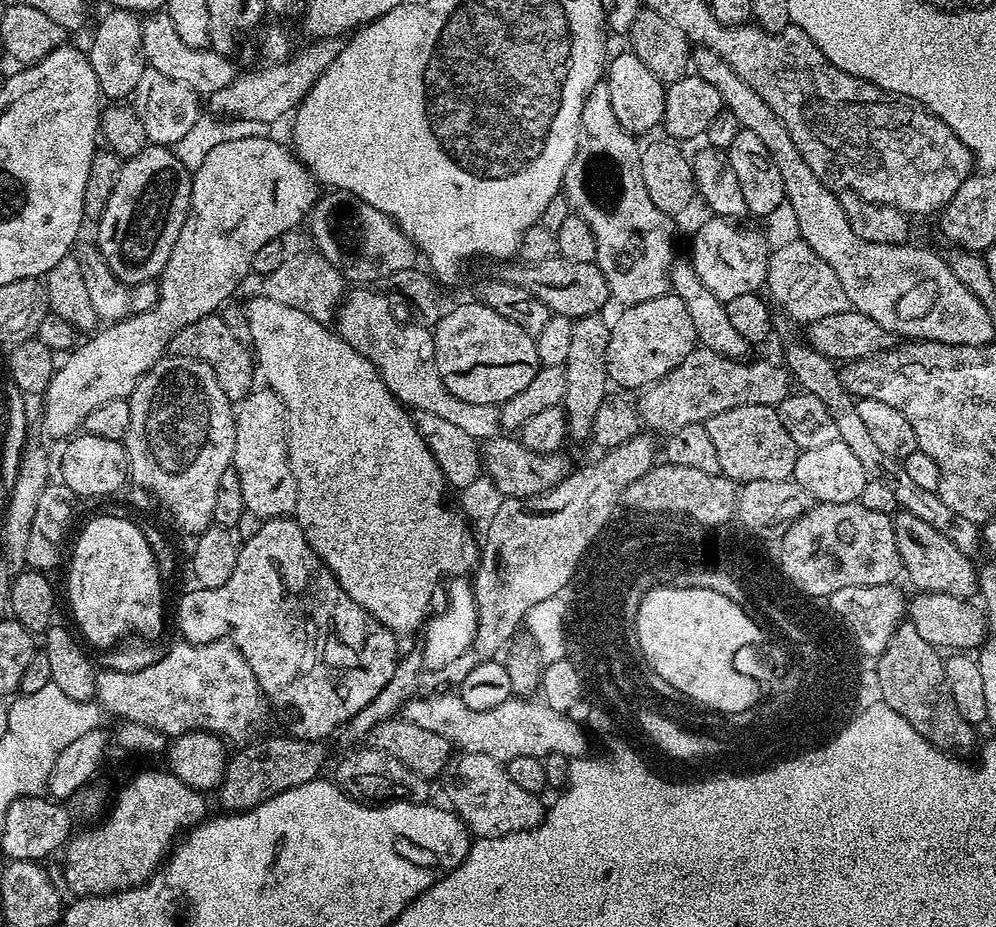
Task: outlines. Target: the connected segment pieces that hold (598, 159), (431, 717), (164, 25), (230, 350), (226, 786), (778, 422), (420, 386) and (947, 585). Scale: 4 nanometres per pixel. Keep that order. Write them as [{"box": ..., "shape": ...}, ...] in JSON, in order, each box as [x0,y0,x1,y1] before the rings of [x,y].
[{"box":[562,82,678,306],"shape":[[[601,82],[592,87],[592,93],[586,98],[580,115],[580,134],[576,137],[574,158],[564,175],[562,194],[567,198],[573,213],[590,226],[596,243],[594,263],[602,270],[602,278],[606,278],[609,297],[617,300],[620,306],[646,302],[650,298],[658,298],[669,291],[669,273],[672,270],[678,253],[672,245],[676,236],[673,217],[667,216],[654,202],[650,202],[650,194],[646,194],[646,186],[642,186],[640,173],[641,145],[636,144],[637,137],[627,132],[614,118],[614,106],[610,106],[610,94],[607,83]]]},{"box":[402,691,540,762],"shape":[[[448,691],[432,695],[420,694],[408,700],[402,708],[403,719],[422,726],[422,730],[442,734],[442,738],[450,741],[460,752],[490,754],[490,758],[501,762],[527,756],[540,757],[538,738],[532,738],[532,734],[520,734],[520,720],[514,724],[510,718],[510,700],[502,702],[502,706],[494,706],[494,710],[470,710],[470,706],[466,706],[466,702],[462,702],[455,691]]]},{"box":[140,11,238,94],"shape":[[[167,11],[149,12],[140,21],[142,26],[142,50],[147,67],[175,78],[177,82],[186,82],[198,94],[207,94],[214,90],[222,90],[222,86],[230,86],[230,82],[238,75],[238,69],[231,64],[229,57],[223,52],[213,52],[208,48],[191,48],[178,38],[174,30],[174,22],[170,22]]]},{"box":[168,314,254,402],"shape":[[[213,314],[198,322],[190,322],[190,326],[178,330],[178,334],[172,336],[172,341],[168,343],[168,352],[210,366],[210,370],[214,370],[214,378],[218,378],[218,386],[222,386],[222,394],[226,394],[228,400],[239,402],[254,387],[254,356],[248,344],[234,338],[233,325],[227,324],[222,317],[223,315]]]},{"box":[219,734,324,813],"shape":[[[291,734],[284,736],[268,736],[265,740],[253,739],[245,743],[241,752],[232,752],[227,764],[224,765],[224,776],[219,782],[220,804],[225,813],[249,812],[251,808],[257,808],[262,802],[274,798],[291,788],[297,788],[303,784],[317,779],[324,768],[324,744],[318,740],[303,740]]]},{"box":[706,406,798,484],"shape":[[[734,406],[734,410],[722,410],[722,414],[714,414],[714,418],[710,418],[706,423],[710,430],[710,438],[714,441],[714,450],[718,450],[720,472],[728,479],[745,484],[746,482],[786,480],[792,476],[798,449],[794,438],[786,434],[786,426],[782,426],[782,418],[775,407]]]},{"box":[334,286,501,442],"shape":[[[356,286],[353,289],[353,292],[351,289],[347,293],[346,299],[341,303],[334,317],[335,331],[346,343],[354,346],[354,350],[358,350],[358,354],[365,356],[376,367],[382,382],[386,382],[388,389],[396,395],[396,399],[401,404],[416,412],[438,414],[438,418],[443,418],[445,422],[450,422],[454,426],[459,426],[461,430],[466,430],[466,434],[473,436],[477,442],[486,441],[491,436],[501,435],[500,409],[497,405],[475,405],[474,402],[463,401],[462,398],[456,398],[443,384],[443,379],[436,369],[435,338],[429,329],[415,322],[403,324],[402,321],[396,320],[387,298],[372,292],[376,290],[371,287]]]},{"box":[892,510,977,598],"shape":[[[903,510],[895,513],[892,525],[894,526],[894,538],[898,542],[900,566],[906,580],[908,576],[909,582],[913,584],[913,589],[921,592],[954,594],[955,596],[962,596],[965,598],[972,598],[977,595],[977,565],[972,565],[973,561],[966,554],[962,554],[962,550],[958,550],[958,546],[954,546],[954,542],[950,542],[950,538],[946,538],[946,534],[934,530],[934,526],[930,526],[930,522],[922,522],[922,518],[918,518],[914,514],[910,514]]]}]

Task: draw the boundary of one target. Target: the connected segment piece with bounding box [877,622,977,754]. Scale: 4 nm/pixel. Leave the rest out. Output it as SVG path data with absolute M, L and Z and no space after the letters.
M905 622L896 627L881 654L877 672L886 706L908 716L909 725L914 726L914 730L918 730L918 734L922 734L922 738L929 740L935 748L953 754L968 754L964 752L977 747L977 729L966 722L962 714L958 714L954 698L950 698L950 686L946 682L941 653L926 643L912 624Z

